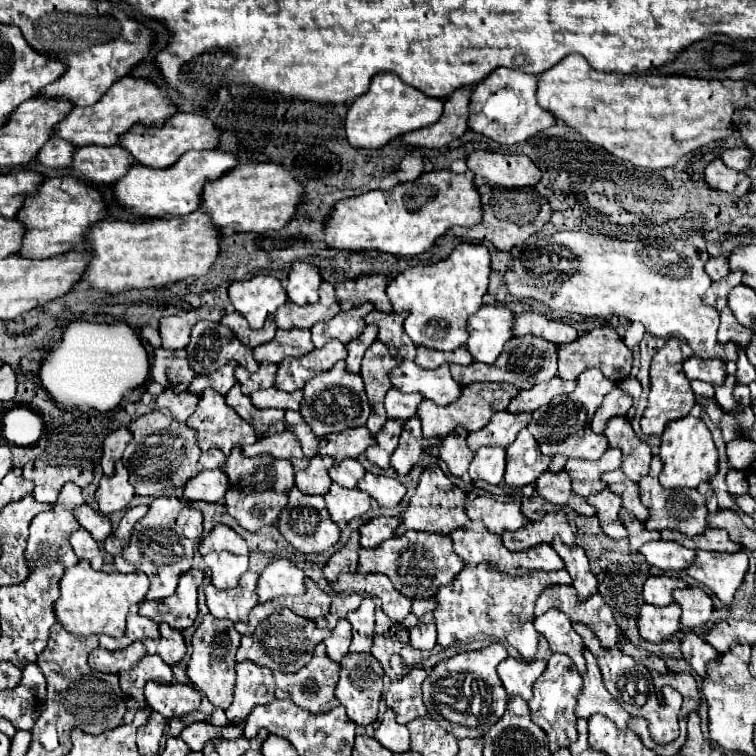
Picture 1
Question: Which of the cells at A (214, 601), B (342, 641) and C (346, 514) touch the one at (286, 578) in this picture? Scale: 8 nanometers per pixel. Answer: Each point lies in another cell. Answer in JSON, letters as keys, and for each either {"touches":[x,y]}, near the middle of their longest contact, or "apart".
{"A":{"touches":[256,588]},"B":"apart","C":"apart"}

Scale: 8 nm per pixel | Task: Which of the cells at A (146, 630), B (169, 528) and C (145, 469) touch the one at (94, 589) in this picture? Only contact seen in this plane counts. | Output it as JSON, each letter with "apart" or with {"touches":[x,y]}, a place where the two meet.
{"A":{"touches":[125,619]},"B":{"touches":[142,573]},"C":"apart"}

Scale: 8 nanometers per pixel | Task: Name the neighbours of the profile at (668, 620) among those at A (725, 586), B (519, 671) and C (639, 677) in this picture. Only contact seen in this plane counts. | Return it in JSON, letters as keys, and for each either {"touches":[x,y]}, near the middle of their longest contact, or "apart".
{"A":"apart","B":"apart","C":"apart"}

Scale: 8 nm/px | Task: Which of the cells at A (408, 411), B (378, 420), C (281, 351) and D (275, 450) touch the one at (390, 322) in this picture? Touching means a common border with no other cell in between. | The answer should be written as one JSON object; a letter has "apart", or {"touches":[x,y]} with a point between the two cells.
{"A":"apart","B":{"touches":[388,350]},"C":"apart","D":"apart"}

